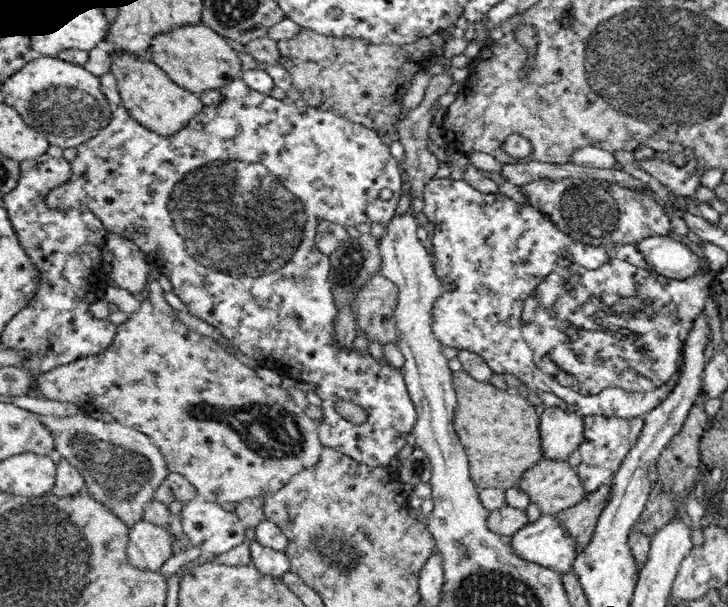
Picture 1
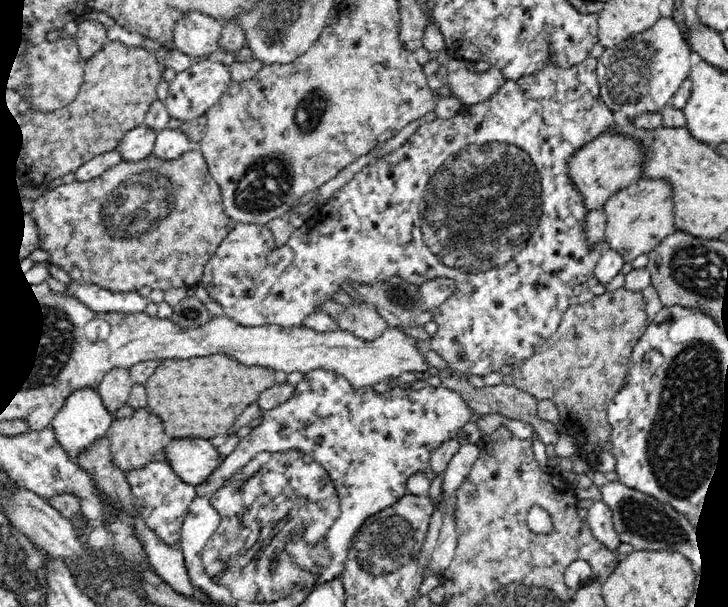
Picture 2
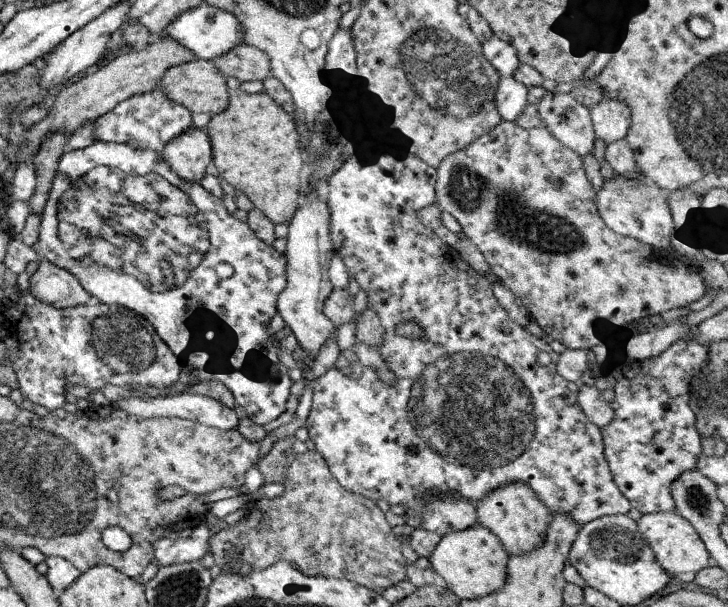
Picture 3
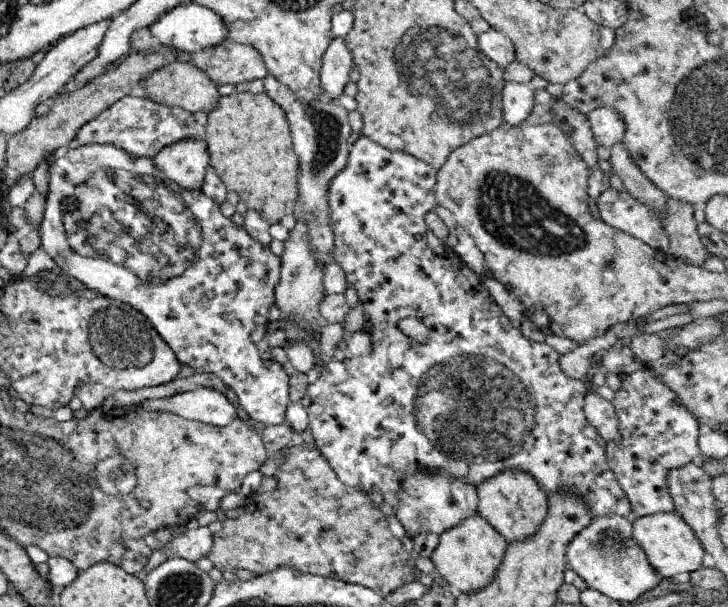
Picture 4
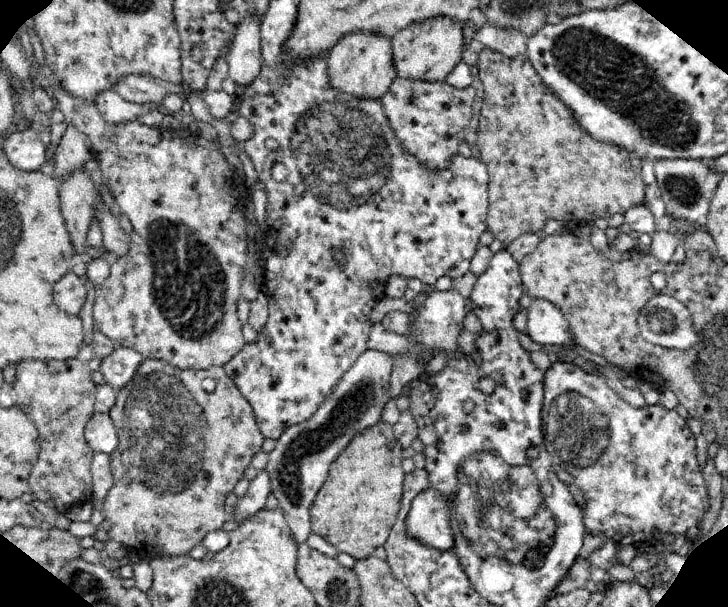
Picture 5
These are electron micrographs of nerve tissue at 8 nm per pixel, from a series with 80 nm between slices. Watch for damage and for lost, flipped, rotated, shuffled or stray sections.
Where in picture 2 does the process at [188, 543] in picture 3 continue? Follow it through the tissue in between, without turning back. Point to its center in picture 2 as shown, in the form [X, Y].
[600, 522]

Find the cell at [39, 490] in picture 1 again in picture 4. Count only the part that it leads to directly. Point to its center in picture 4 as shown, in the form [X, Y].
[727, 213]

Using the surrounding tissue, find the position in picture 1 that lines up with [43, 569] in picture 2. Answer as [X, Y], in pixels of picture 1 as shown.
[709, 537]

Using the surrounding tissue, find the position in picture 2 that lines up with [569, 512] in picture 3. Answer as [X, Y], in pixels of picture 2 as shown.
[591, 119]

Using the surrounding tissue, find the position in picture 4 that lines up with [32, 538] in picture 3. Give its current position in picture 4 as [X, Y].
[32, 538]

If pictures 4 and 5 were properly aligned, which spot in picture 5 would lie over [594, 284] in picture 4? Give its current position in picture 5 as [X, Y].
[170, 178]

